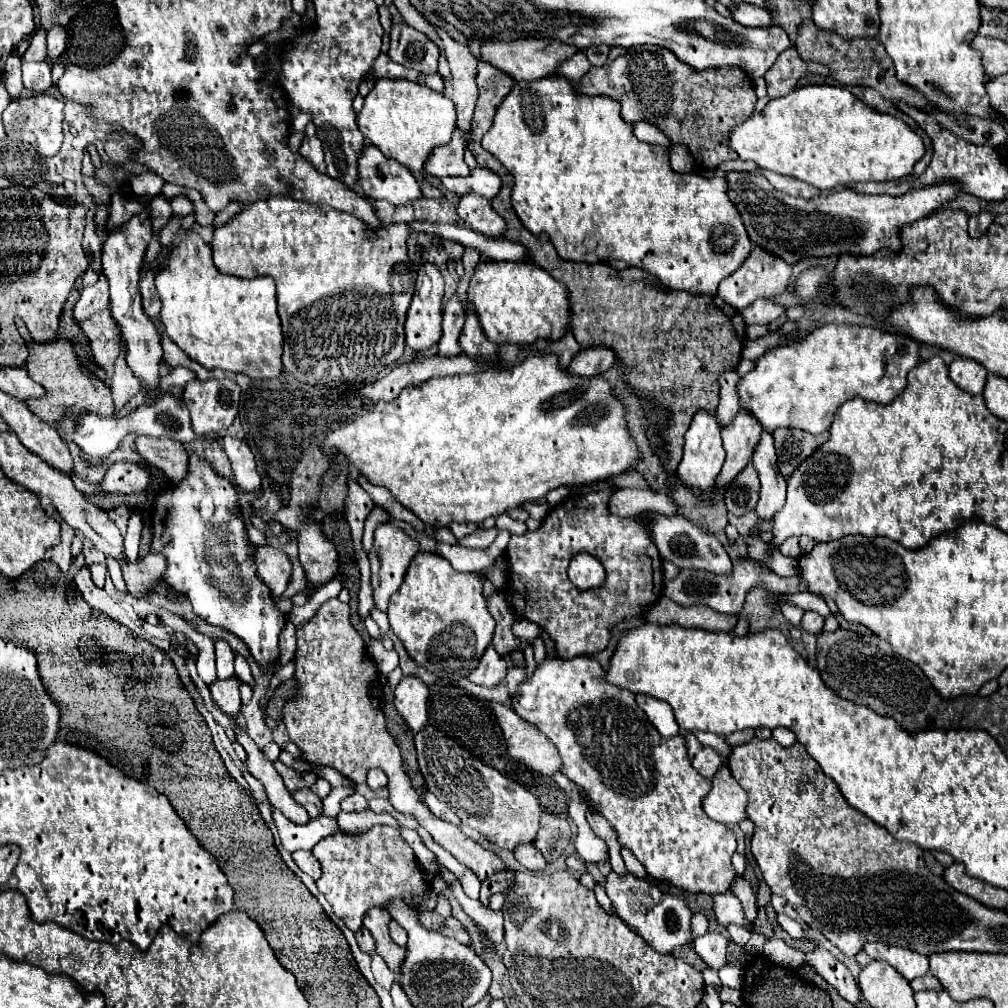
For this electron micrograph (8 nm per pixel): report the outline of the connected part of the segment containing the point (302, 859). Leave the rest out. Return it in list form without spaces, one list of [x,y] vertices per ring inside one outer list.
[[[296,850],[296,852],[292,852],[292,858],[294,858],[296,866],[298,866],[302,872],[306,872],[312,880],[318,880],[318,878],[320,878],[320,874],[322,874],[320,862],[312,856],[310,850]]]

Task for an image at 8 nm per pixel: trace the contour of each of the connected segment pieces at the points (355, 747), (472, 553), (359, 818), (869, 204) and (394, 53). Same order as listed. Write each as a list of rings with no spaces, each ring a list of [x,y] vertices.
[[[332,598],[324,602],[316,616],[296,630],[296,682],[298,694],[284,706],[284,724],[290,740],[304,752],[306,760],[316,766],[332,766],[340,774],[352,778],[356,784],[366,780],[366,772],[376,766],[388,776],[390,804],[402,814],[410,814],[424,826],[432,838],[448,850],[460,864],[470,868],[480,880],[496,872],[506,872],[508,866],[490,848],[474,842],[460,828],[436,818],[424,806],[402,770],[400,748],[388,736],[384,714],[380,710],[380,682],[376,666],[370,662],[360,634],[350,624],[350,606]]]
[[[500,530],[494,544],[484,548],[484,550],[474,550],[474,548],[464,548],[458,544],[452,546],[452,544],[438,542],[434,552],[448,558],[450,564],[460,572],[480,572],[482,568],[490,568],[496,564],[496,558],[504,554],[504,548],[506,548],[510,536],[512,536],[510,532]]]
[[[364,810],[364,812],[358,812],[358,814],[344,814],[344,812],[340,812],[338,814],[338,824],[340,824],[340,828],[346,834],[362,834],[362,832],[372,830],[374,826],[380,826],[380,824],[402,828],[392,814],[388,814],[388,812],[374,814],[372,810]]]
[[[728,172],[726,174],[728,182],[728,196],[732,204],[738,208],[740,216],[744,218],[744,226],[748,230],[748,236],[754,246],[760,246],[772,254],[778,254],[784,258],[788,264],[796,264],[804,256],[832,256],[832,254],[856,254],[856,256],[870,256],[880,248],[892,248],[900,250],[900,236],[898,230],[904,224],[912,224],[924,216],[930,216],[940,204],[952,200],[956,192],[956,184],[934,184],[922,190],[912,190],[904,196],[874,196],[874,194],[858,194],[854,190],[836,190],[830,194],[822,194],[810,200],[804,198],[794,198],[790,194],[784,194],[776,188],[770,186],[770,182],[762,174],[752,174],[752,172]]]
[[[404,22],[392,24],[388,56],[392,62],[424,74],[434,74],[438,68],[438,48],[428,36]]]

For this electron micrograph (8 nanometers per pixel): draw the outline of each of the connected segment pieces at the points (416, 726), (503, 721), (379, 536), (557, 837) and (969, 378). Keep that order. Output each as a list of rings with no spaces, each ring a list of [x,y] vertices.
[[[404,676],[394,690],[394,706],[402,714],[406,724],[412,728],[412,732],[424,728],[428,720],[426,700],[428,700],[428,688],[416,676]]]
[[[494,702],[492,712],[504,734],[506,750],[514,760],[522,760],[528,768],[552,776],[560,770],[560,756],[542,732],[536,732],[532,724],[522,720],[512,708]]]
[[[380,524],[376,528],[374,546],[368,554],[368,560],[370,560],[370,568],[372,568],[372,574],[370,574],[372,596],[374,596],[374,604],[376,604],[378,610],[386,612],[388,600],[400,588],[400,584],[404,580],[404,574],[406,574],[406,568],[408,568],[408,564],[410,564],[410,560],[416,552],[418,552],[418,542],[412,540],[410,536],[406,536],[400,528],[392,526],[392,524]]]
[[[548,812],[540,818],[540,830],[536,834],[534,846],[542,852],[546,862],[554,862],[570,842],[570,824],[564,818],[552,816]]]
[[[956,356],[950,364],[950,378],[968,394],[982,394],[986,384],[988,370],[982,364],[976,364],[976,360]]]

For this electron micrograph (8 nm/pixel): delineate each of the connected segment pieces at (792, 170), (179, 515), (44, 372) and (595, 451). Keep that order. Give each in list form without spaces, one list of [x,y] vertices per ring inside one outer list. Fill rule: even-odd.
[[[828,84],[798,86],[786,96],[772,98],[762,112],[754,112],[744,124],[728,132],[728,144],[742,160],[752,160],[762,170],[794,176],[820,190],[832,190],[840,184],[844,186],[852,182],[886,182],[904,178],[926,152],[922,138],[902,120],[874,112],[846,88]]]
[[[188,452],[188,472],[184,480],[170,482],[154,504],[150,552],[158,552],[166,558],[168,566],[160,578],[162,584],[184,592],[198,618],[238,636],[248,646],[256,664],[268,668],[278,664],[278,636],[286,624],[286,614],[278,610],[270,588],[256,576],[256,564],[252,562],[256,546],[248,538],[238,498],[238,490],[228,478],[222,478],[202,456]],[[208,532],[212,532],[212,536],[224,536],[224,544],[232,548],[232,556],[236,556],[236,560],[240,560],[240,568],[244,568],[244,580],[248,580],[248,600],[244,600],[240,608],[236,608],[232,600],[224,600],[212,584],[204,584],[204,576],[208,576],[208,564],[204,564],[204,552],[208,552]]]
[[[24,336],[28,342],[28,360],[26,360],[26,372],[28,376],[44,386],[46,394],[40,400],[28,400],[26,406],[40,418],[44,418],[48,424],[54,424],[64,412],[94,412],[100,416],[112,416],[114,404],[110,396],[110,388],[100,382],[94,374],[86,374],[80,366],[74,348],[68,340],[52,340],[48,344],[36,344],[30,340],[30,336]]]
[[[470,306],[470,312],[466,312],[466,324],[464,324],[464,332],[460,336],[460,346],[464,354],[472,354],[472,356],[480,356],[486,362],[490,362],[490,366],[484,372],[476,372],[476,374],[458,374],[458,376],[444,376],[444,378],[436,378],[436,380],[428,380],[420,386],[414,388],[406,388],[396,400],[392,402],[378,402],[374,406],[374,410],[366,412],[364,416],[358,416],[356,420],[336,428],[334,432],[330,432],[324,442],[322,442],[322,450],[324,452],[332,452],[334,458],[342,458],[346,460],[350,466],[356,466],[358,472],[374,486],[382,486],[388,488],[390,494],[408,510],[412,510],[426,528],[426,534],[432,538],[432,520],[484,520],[488,516],[500,516],[502,512],[520,506],[522,502],[528,500],[538,500],[544,498],[550,490],[558,488],[558,486],[584,486],[584,484],[596,484],[600,480],[612,478],[616,474],[626,472],[632,464],[636,464],[638,460],[638,450],[634,440],[628,436],[626,430],[626,420],[624,420],[624,406],[620,404],[620,400],[616,400],[612,396],[610,390],[610,382],[606,382],[604,378],[596,376],[596,378],[580,378],[580,376],[572,376],[566,370],[558,368],[558,360],[556,356],[528,356],[522,364],[514,366],[512,370],[504,370],[504,368],[496,368],[496,354],[498,354],[498,346],[492,344],[490,340],[482,336],[478,336],[482,330],[482,324],[478,320],[476,310]]]

